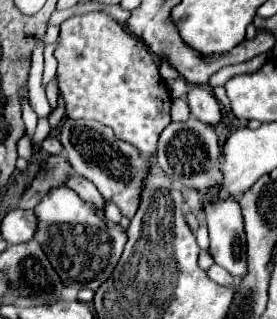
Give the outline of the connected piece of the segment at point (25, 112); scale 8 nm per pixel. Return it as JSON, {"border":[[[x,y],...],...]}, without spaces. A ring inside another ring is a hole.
{"border":[[[26,90],[22,92],[22,116],[24,116],[24,122],[26,122],[26,136],[30,136],[32,138],[32,134],[34,134],[34,130],[36,130],[36,124],[38,124],[38,116],[36,116],[36,112],[30,108],[30,104],[28,104],[28,98],[26,98]]]}

